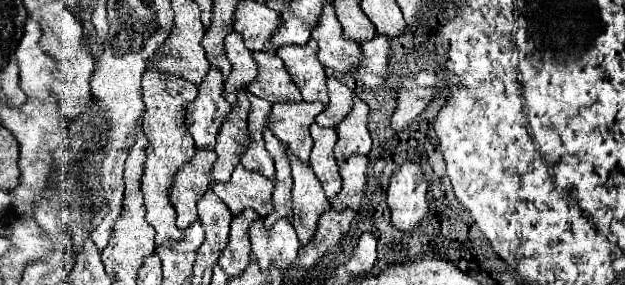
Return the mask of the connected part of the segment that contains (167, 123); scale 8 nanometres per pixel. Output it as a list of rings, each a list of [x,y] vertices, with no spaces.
[[[150,68],[142,78],[142,90],[144,90],[144,128],[148,130],[148,158],[144,164],[144,204],[146,204],[146,220],[156,230],[156,246],[162,246],[164,242],[180,242],[184,240],[182,232],[176,228],[176,210],[170,202],[170,188],[174,184],[174,176],[178,170],[182,170],[188,162],[192,162],[196,154],[196,146],[192,142],[192,134],[188,134],[188,128],[184,124],[186,106],[198,96],[198,86],[184,80],[162,80],[160,72]]]

